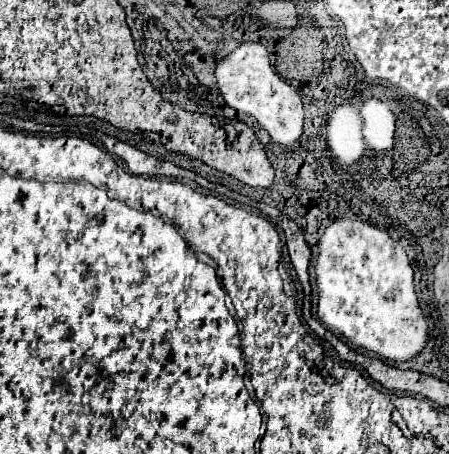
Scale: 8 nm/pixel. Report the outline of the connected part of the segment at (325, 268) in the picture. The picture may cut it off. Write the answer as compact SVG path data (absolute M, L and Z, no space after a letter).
M334 220L318 240L318 260L314 270L320 324L324 322L330 330L340 332L352 344L386 360L402 362L422 352L428 340L428 326L414 292L414 270L404 248L396 244L386 232L360 220Z

